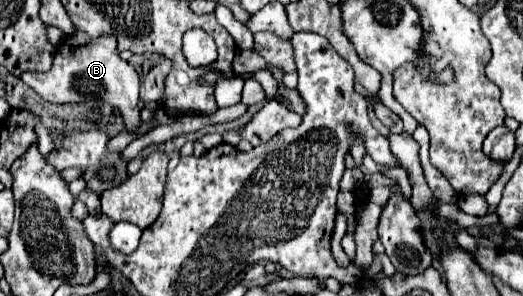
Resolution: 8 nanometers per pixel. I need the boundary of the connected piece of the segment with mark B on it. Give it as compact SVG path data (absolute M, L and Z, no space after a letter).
M75 30L67 34L63 42L55 50L53 66L43 74L21 74L21 80L31 86L45 102L51 104L111 104L121 110L125 126L129 130L137 130L141 124L139 118L139 78L133 66L119 56L117 40L113 34L101 34L97 38Z

